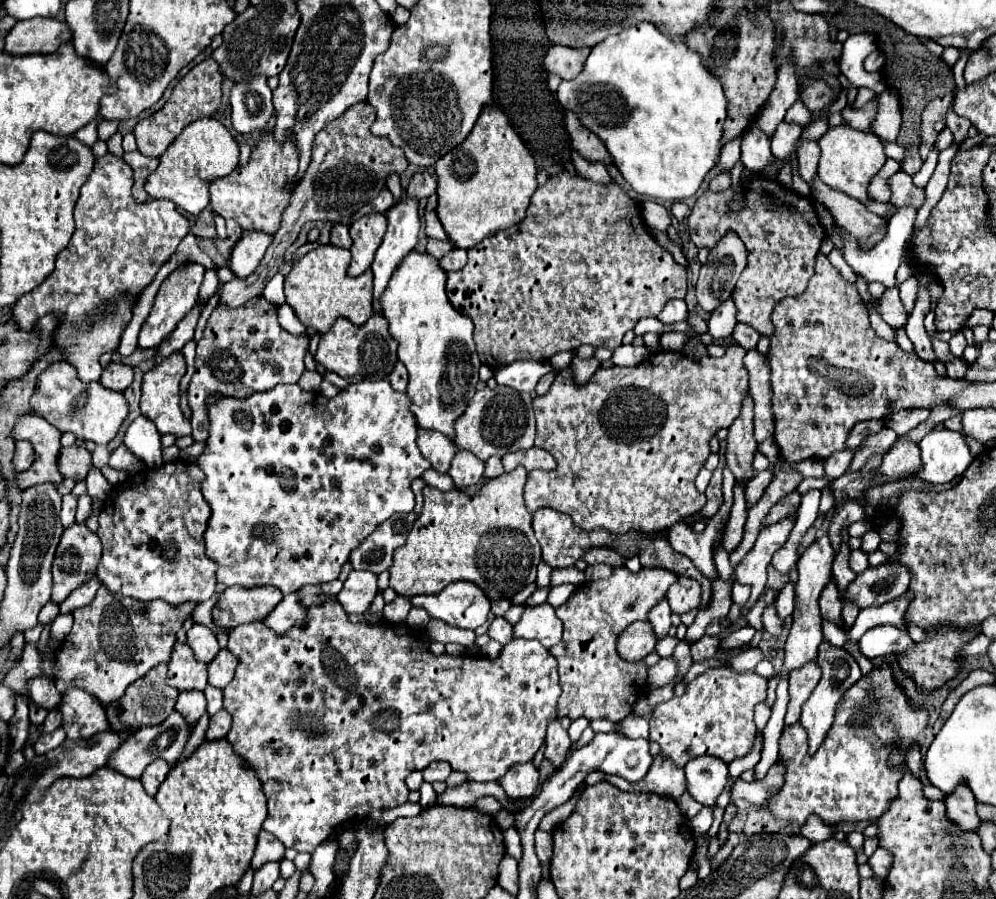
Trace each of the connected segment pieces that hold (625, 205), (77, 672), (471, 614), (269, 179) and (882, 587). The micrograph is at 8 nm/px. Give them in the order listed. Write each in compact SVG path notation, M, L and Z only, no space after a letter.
M560 172L556 176L552 176L544 186L538 186L538 190L534 192L526 218L520 220L518 224L500 230L498 234L486 238L484 242L480 242L478 246L468 250L468 266L464 270L458 272L448 272L448 280L446 280L446 292L448 298L452 302L452 306L470 316L474 322L474 342L476 342L476 350L480 356L480 362L486 364L488 368L496 370L502 368L514 360L522 360L522 358L542 358L542 360L550 360L554 354L558 352L566 352L566 350L576 350L578 346L590 344L594 348L608 348L608 350L616 350L618 346L622 346L622 338L628 330L632 330L636 326L636 322L640 318L646 316L658 316L660 310L674 298L684 298L686 296L686 282L688 282L688 272L684 266L680 266L678 262L674 262L672 254L666 252L646 230L646 224L642 220L642 210L638 208L638 202L634 202L634 198L630 198L628 194L624 194L624 190L618 184L610 184L610 186L602 186L602 184L594 184L590 180L580 178L578 174L568 174L568 172Z
M100 586L92 604L74 610L74 628L54 654L60 664L56 688L62 692L66 686L82 686L104 706L118 700L134 680L156 664L170 660L176 632L194 606L194 602L176 608L166 602L138 602L122 594L110 594Z
M452 582L438 594L412 596L408 600L412 606L422 606L432 618L458 628L476 630L490 614L490 598L486 598L474 582Z
M272 134L260 136L256 140L256 150L252 152L246 166L236 168L232 174L218 178L210 186L210 206L226 220L236 220L244 230L264 230L274 234L280 226L282 210L288 206L290 194L284 194L286 182L298 172L298 150L292 142L278 144Z
M898 562L882 564L858 574L856 580L846 586L842 600L858 608L880 606L902 596L908 590L908 584L910 574L904 566L900 566Z

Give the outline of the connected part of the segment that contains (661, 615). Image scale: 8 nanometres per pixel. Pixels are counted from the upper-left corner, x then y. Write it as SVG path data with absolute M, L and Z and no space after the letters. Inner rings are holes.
M666 598L660 600L660 602L654 606L654 610L650 612L650 624L652 624L652 630L654 630L654 634L656 634L656 640L662 640L664 636L668 636L668 630L670 630L670 626L672 626L670 614L672 614L672 610L670 610Z

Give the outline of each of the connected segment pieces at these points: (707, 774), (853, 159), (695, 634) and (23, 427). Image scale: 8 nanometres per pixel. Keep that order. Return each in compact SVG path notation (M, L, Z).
M694 758L684 766L688 792L694 800L714 806L718 794L728 784L728 764L718 762L718 758Z
M840 124L840 126L830 128L822 136L818 140L818 146L822 150L818 178L822 178L822 182L826 186L830 186L832 190L844 192L852 198L858 198L862 204L866 204L868 182L874 174L880 172L880 168L884 166L884 160L886 160L882 140L872 132L860 132L860 130L854 130L850 124Z
M732 576L732 580L724 580L724 578L714 578L710 580L710 588L712 588L712 602L708 608L704 610L698 610L696 614L696 620L694 624L688 628L688 634L686 634L686 640L690 642L696 642L704 636L704 630L714 624L714 622L720 622L728 616L730 612L730 606L732 606L732 600L730 600L730 586L734 584L735 579Z
M22 414L14 426L16 440L30 440L34 448L34 464L24 474L18 474L16 484L20 490L30 488L32 484L52 482L58 484L62 480L56 468L56 456L60 450L60 430L50 426L44 418L36 414Z

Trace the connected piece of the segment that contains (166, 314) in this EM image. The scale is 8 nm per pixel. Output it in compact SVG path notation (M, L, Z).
M186 262L182 264L178 270L174 270L160 286L158 294L156 294L156 300L154 300L154 306L148 314L148 318L144 320L142 328L140 328L140 336L138 336L138 346L140 348L156 348L164 338L170 336L170 332L176 328L176 324L188 314L188 310L196 304L198 300L198 290L200 290L200 284L202 284L202 278L204 278L204 272L206 268L202 264L196 264L196 262Z

